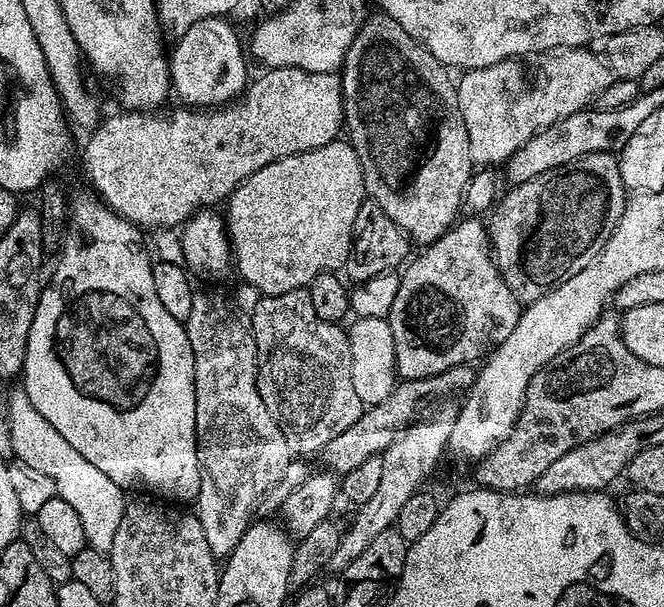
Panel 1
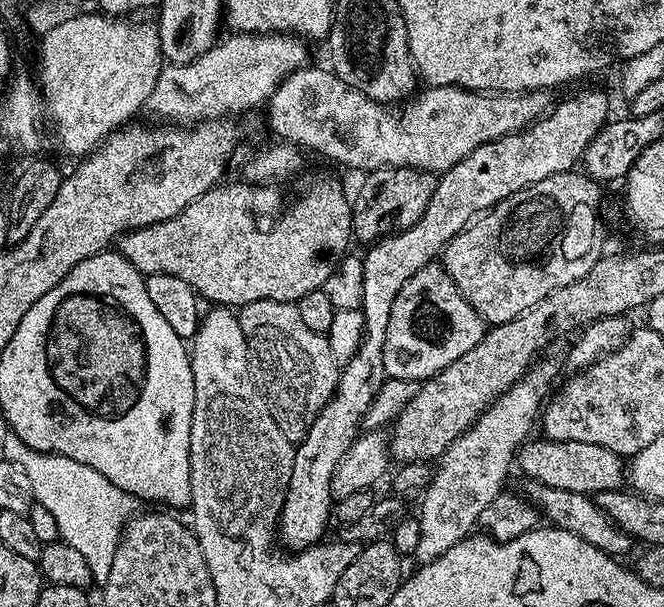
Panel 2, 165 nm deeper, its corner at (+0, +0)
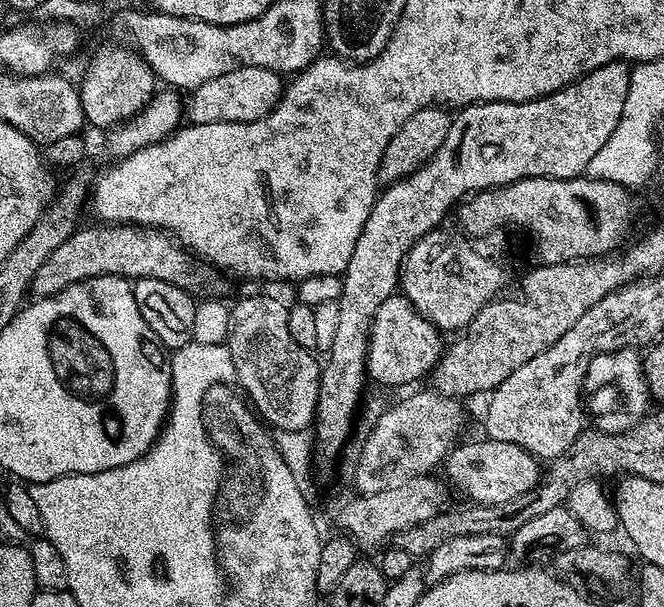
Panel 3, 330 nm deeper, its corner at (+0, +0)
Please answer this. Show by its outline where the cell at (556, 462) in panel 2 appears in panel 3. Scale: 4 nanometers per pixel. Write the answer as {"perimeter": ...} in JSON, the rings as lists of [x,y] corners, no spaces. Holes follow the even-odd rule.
{"perimeter":[[[489,438],[472,440],[469,444],[457,443],[442,464],[447,483],[452,484],[473,504],[501,504],[510,502],[539,484],[542,479],[542,464],[526,449],[510,442]]]}

